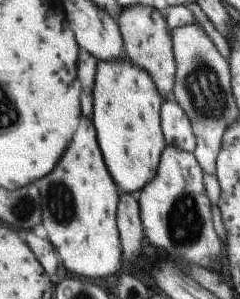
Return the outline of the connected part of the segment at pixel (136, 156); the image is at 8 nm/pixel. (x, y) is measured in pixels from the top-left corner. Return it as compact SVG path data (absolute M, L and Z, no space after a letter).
M128 56L120 60L98 60L93 121L107 167L121 193L139 195L157 176L162 153L168 145L162 128L164 103L151 73Z

